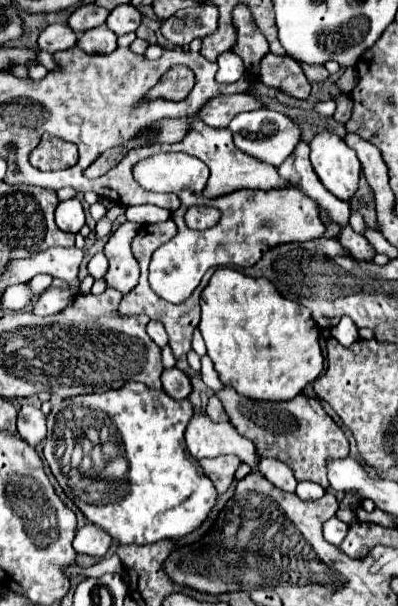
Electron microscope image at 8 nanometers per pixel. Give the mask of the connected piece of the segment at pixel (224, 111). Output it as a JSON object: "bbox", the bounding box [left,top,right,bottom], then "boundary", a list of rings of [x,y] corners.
{"bbox":[200,94,264,128],"boundary":[[[230,94],[230,96],[218,96],[212,98],[202,110],[200,110],[200,118],[214,128],[226,128],[230,124],[230,120],[234,116],[238,116],[240,112],[246,110],[258,110],[264,104],[260,102],[260,98],[252,96],[252,94]]]}

